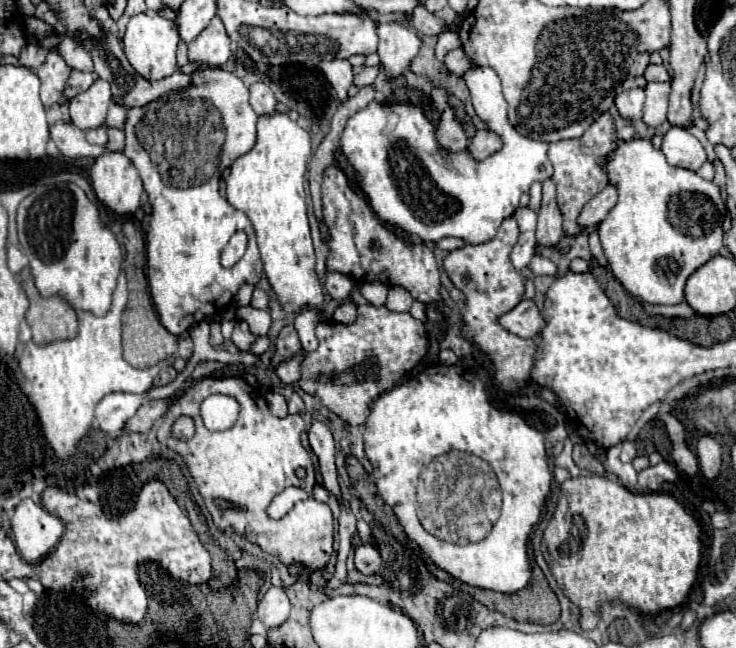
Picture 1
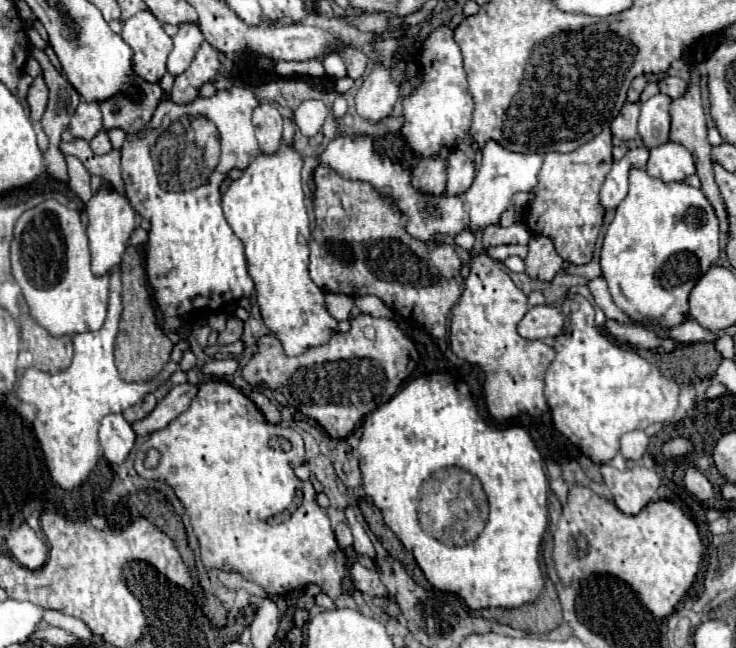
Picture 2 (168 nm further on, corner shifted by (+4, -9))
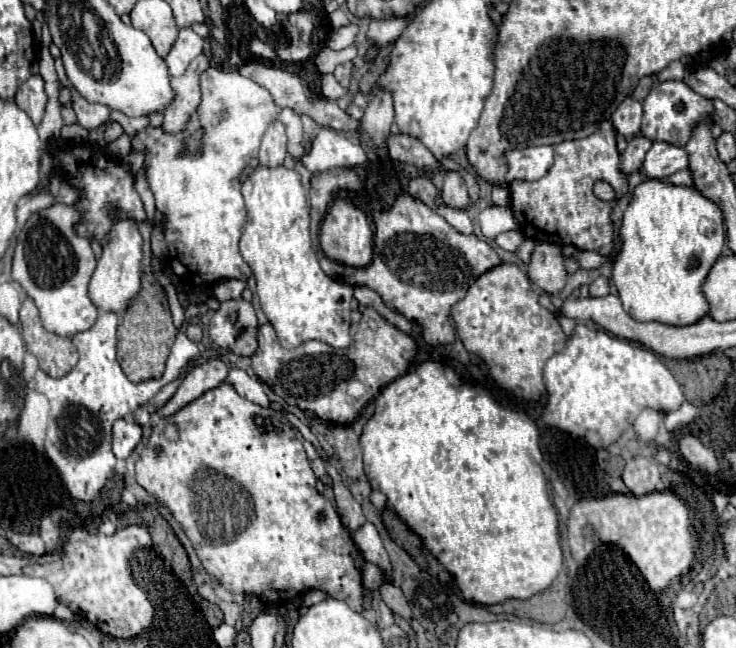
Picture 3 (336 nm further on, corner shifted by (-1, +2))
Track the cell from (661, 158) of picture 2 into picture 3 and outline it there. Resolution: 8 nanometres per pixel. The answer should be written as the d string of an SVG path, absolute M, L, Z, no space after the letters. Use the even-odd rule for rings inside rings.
M653 142L643 162L643 174L653 180L663 180L687 168L687 152L667 142Z

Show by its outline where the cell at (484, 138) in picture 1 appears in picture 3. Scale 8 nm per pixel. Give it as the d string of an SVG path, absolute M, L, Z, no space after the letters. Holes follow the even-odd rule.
M445 172L445 182L441 190L441 198L449 208L465 210L469 206L469 194L463 178L457 172Z

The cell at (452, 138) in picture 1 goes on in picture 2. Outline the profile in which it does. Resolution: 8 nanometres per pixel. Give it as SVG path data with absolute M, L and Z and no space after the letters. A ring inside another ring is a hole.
M440 155L424 157L414 169L412 185L420 191L442 195L446 191L446 169L448 169L448 163Z

